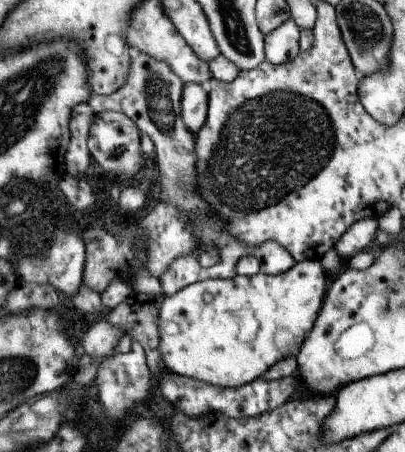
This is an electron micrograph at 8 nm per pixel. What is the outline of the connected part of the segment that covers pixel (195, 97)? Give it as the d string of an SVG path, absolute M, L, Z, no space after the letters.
M183 83L179 104L182 124L194 134L197 130L200 130L207 115L207 93L204 92L200 84Z

